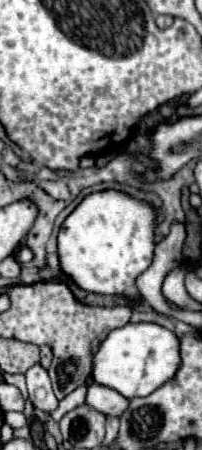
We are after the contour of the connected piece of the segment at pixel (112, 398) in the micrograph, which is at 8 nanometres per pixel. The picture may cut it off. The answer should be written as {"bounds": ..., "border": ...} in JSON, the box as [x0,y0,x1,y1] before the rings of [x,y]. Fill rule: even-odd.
{"bounds":[85,383,127,417],"border":[[[95,383],[87,389],[85,405],[103,413],[105,417],[119,417],[127,409],[127,399],[123,399],[117,391],[111,391],[109,387],[99,387]]]}

